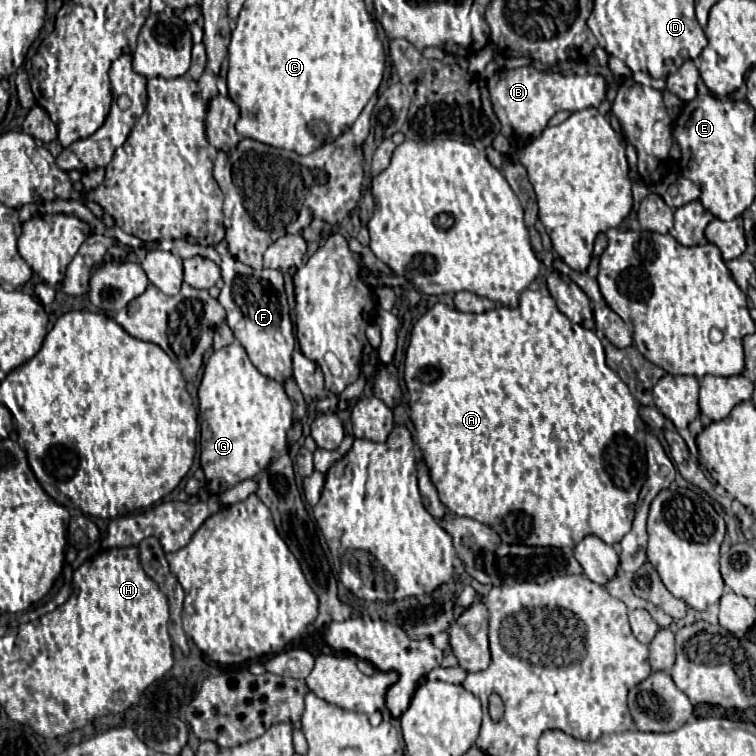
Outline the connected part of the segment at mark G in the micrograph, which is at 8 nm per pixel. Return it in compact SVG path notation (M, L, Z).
M239 341L209 357L199 385L200 463L209 493L219 495L219 487L233 487L263 471L285 449L291 425L293 405L283 385L261 375Z

